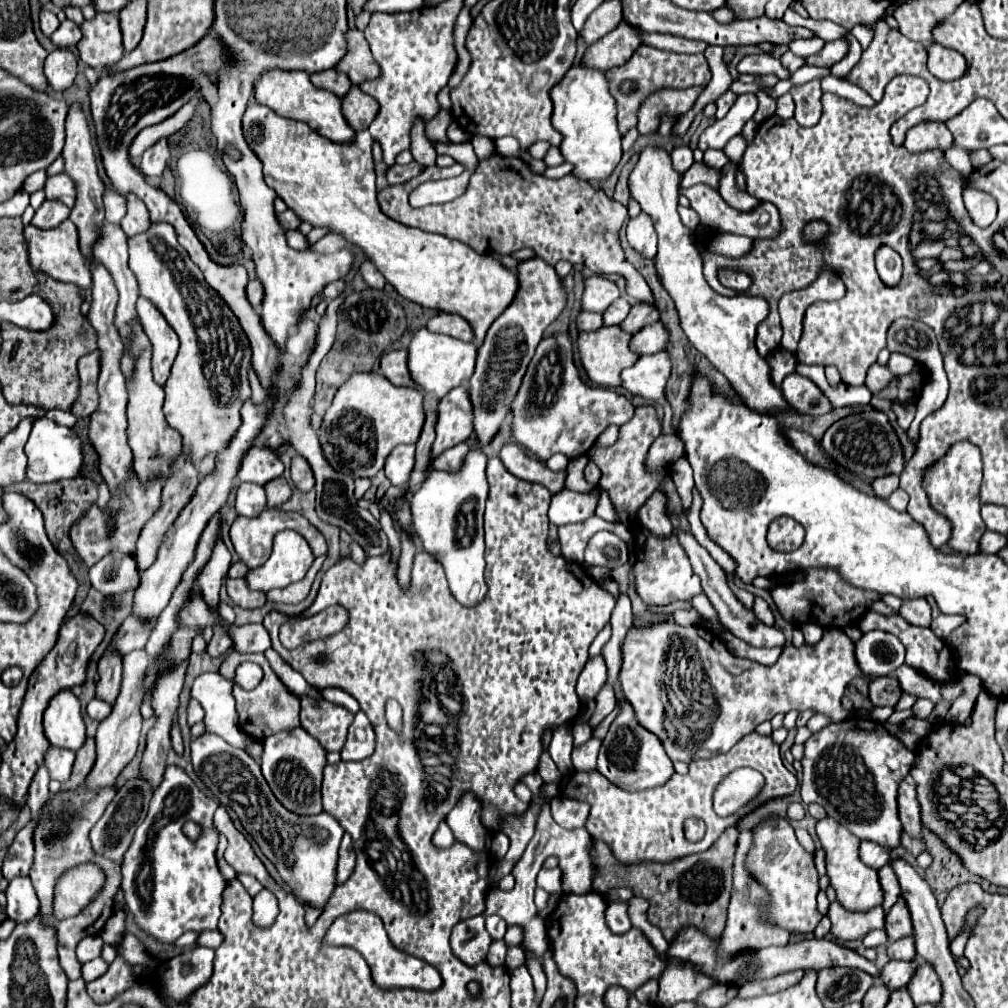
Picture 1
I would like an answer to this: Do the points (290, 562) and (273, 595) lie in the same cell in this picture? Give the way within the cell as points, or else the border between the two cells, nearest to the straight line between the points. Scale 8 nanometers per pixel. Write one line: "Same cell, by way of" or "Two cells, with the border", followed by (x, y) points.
Two cells, with the border (266, 593), (269, 590), (286, 588), (292, 583), (302, 580), (306, 577), (307, 572), (311, 569), (316, 559)

